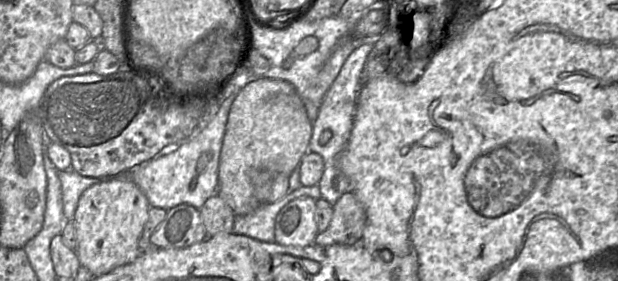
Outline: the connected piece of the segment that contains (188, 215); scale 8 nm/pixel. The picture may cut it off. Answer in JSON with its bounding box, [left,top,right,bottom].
[150,204,208,249]

